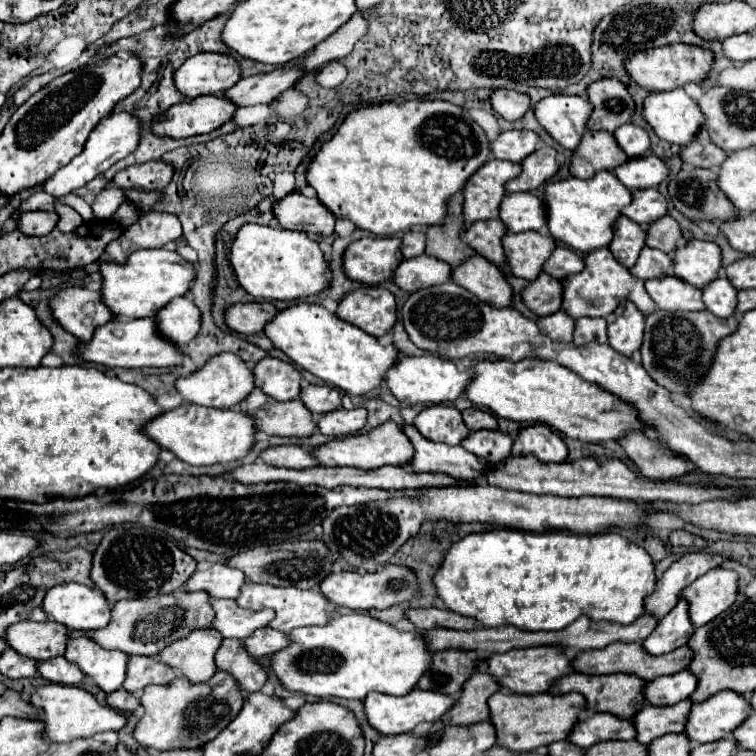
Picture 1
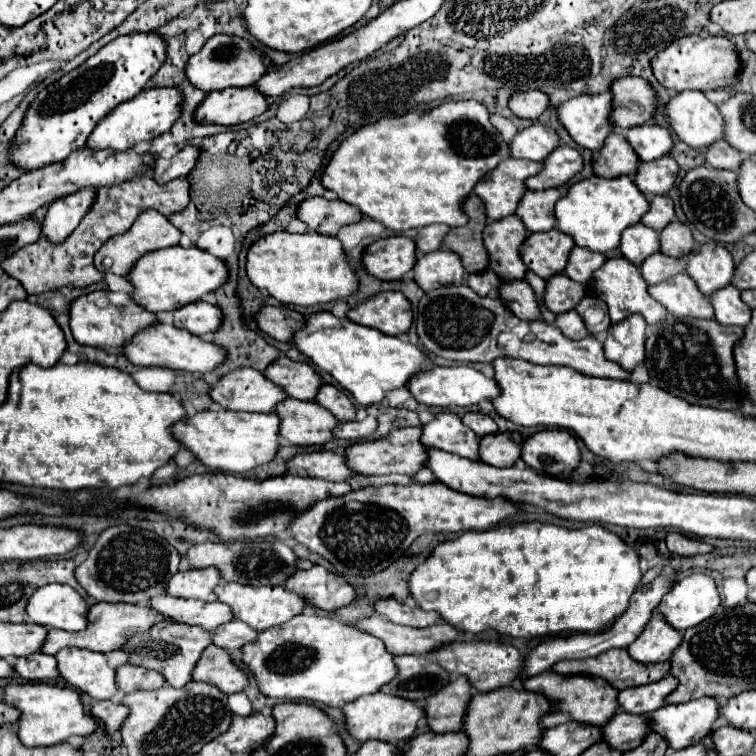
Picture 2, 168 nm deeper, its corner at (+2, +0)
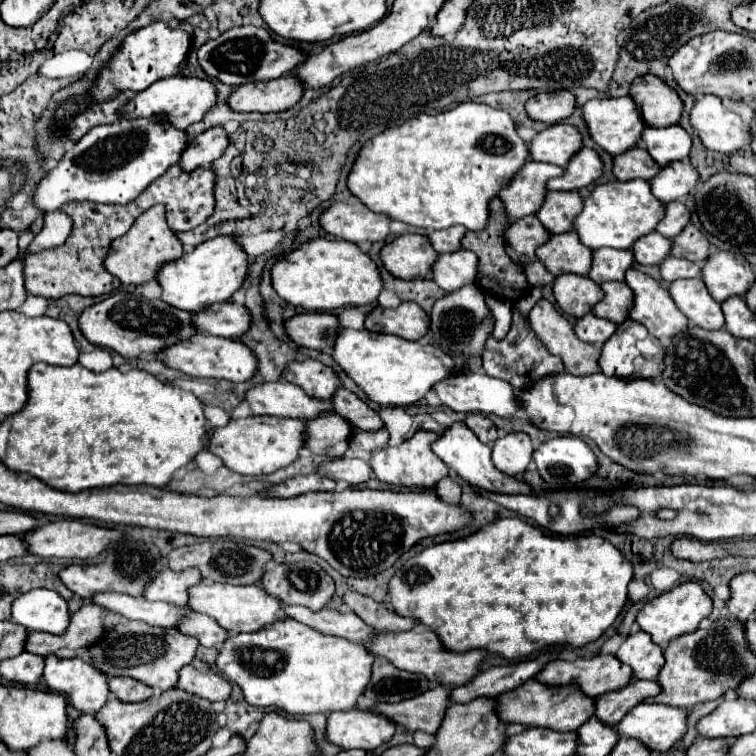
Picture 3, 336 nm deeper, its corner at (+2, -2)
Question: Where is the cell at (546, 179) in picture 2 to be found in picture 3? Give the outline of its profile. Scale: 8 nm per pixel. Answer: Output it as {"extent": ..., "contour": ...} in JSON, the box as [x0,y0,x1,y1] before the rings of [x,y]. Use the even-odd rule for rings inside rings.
{"extent":[550,148,604,190],"contour":[[[582,148],[566,168],[566,174],[562,178],[550,180],[550,190],[582,190],[590,184],[594,184],[602,176],[604,164],[596,150]]]}

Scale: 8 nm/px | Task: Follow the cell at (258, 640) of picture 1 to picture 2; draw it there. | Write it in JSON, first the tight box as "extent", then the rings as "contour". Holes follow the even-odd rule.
{"extent":[212,620,258,660],"contour":[[[242,620],[224,624],[222,628],[218,628],[218,632],[212,632],[212,634],[214,634],[214,644],[220,644],[220,648],[226,648],[228,652],[232,652],[238,660],[240,660],[240,650],[246,644],[258,640],[258,632],[248,624],[244,624]]]}

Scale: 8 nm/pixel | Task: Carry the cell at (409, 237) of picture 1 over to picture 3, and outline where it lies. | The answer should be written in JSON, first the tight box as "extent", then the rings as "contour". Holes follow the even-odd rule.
{"extent":[428,226,468,254],"contour":[[[450,226],[450,228],[444,228],[444,230],[434,230],[428,234],[434,250],[438,250],[438,254],[444,254],[444,252],[456,252],[462,248],[462,238],[468,230],[464,226]]]}

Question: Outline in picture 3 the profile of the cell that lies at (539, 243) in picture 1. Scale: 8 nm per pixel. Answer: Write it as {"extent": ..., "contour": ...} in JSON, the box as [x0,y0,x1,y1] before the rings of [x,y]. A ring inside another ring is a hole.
{"extent":[538,230,592,276],"contour":[[[574,230],[552,236],[546,246],[538,248],[538,258],[542,258],[554,276],[566,272],[586,276],[592,268],[592,250],[580,242]]]}

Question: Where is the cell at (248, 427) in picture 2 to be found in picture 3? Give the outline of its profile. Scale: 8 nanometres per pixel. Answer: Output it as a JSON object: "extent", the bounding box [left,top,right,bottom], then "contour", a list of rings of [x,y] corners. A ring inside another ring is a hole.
{"extent":[210,416,306,476],"contour":[[[250,416],[230,420],[224,428],[214,428],[210,436],[210,452],[214,452],[226,468],[244,476],[272,474],[286,468],[298,458],[298,450],[304,446],[306,422],[298,418],[276,418],[276,416]]]}

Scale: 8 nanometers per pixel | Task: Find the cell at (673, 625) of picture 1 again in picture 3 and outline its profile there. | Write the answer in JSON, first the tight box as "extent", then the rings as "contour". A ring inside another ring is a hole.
{"extent":[616,630,664,680],"contour":[[[642,630],[630,634],[620,650],[616,652],[616,658],[632,668],[632,676],[636,680],[654,680],[664,666],[664,652],[658,644],[650,640],[650,636]]]}

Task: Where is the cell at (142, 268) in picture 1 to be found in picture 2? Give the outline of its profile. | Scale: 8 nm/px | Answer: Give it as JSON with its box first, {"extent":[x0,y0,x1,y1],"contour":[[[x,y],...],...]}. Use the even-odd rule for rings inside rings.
{"extent":[126,246,226,312],"contour":[[[170,246],[164,250],[154,250],[144,254],[136,264],[130,268],[126,280],[132,284],[132,300],[148,312],[162,312],[162,310],[176,310],[184,304],[196,302],[202,294],[214,292],[226,282],[226,264],[208,254],[200,248],[182,248]]]}

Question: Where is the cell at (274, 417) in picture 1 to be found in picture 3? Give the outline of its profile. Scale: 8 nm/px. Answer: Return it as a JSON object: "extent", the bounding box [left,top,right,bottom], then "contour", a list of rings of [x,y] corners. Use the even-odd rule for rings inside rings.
{"extent":[306,414,352,458],"contour":[[[324,414],[314,422],[306,422],[306,448],[314,454],[342,458],[348,450],[352,426],[338,414]]]}

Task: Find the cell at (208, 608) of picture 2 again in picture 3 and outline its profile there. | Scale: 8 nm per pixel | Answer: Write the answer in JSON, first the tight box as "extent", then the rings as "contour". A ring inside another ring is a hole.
{"extent":[90,592,190,628],"contour":[[[98,592],[90,598],[90,602],[120,614],[126,620],[138,620],[148,626],[160,628],[176,626],[178,618],[190,612],[190,608],[170,606],[166,602],[150,602],[146,598],[130,598],[128,594],[114,594],[114,592]]]}

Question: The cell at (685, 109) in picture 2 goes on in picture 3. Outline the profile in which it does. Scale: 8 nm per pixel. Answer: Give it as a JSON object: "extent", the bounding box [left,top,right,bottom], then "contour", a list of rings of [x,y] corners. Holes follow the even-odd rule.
{"extent":[690,96,752,154],"contour":[[[718,96],[696,100],[690,122],[700,132],[704,146],[720,154],[734,154],[752,142],[750,126],[736,112],[728,110]]]}

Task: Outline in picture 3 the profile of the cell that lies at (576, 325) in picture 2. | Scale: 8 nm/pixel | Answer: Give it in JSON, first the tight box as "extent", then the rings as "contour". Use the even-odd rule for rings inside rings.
{"extent":[574,314,616,344],"contour":[[[586,314],[584,318],[576,320],[574,330],[578,338],[596,338],[596,340],[586,340],[590,344],[596,344],[596,342],[606,342],[616,332],[616,324],[610,320],[598,318],[594,314]]]}

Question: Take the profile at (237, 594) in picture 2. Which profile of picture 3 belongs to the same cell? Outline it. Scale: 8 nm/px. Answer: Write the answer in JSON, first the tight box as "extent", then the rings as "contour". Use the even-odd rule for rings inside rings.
{"extent":[188,584,280,634],"contour":[[[194,584],[188,588],[188,606],[194,612],[202,612],[212,616],[224,630],[238,634],[238,632],[252,632],[260,630],[262,626],[276,622],[280,602],[276,598],[270,598],[270,594],[262,592],[260,586],[250,584],[250,586],[234,586],[234,584]]]}

